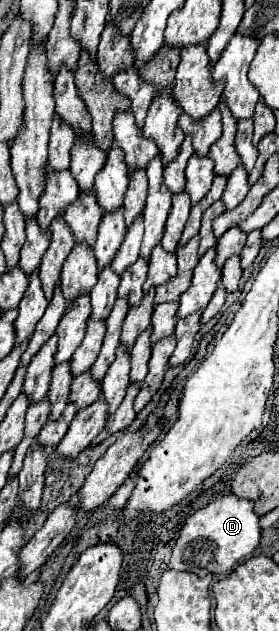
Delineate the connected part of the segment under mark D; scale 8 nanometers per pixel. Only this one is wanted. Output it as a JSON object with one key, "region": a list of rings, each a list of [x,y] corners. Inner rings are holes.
{"region":[[[226,493],[186,519],[174,545],[170,567],[176,571],[192,571],[196,575],[224,575],[252,555],[252,551],[260,545],[260,537],[260,517],[254,513],[254,505],[234,493]]]}

